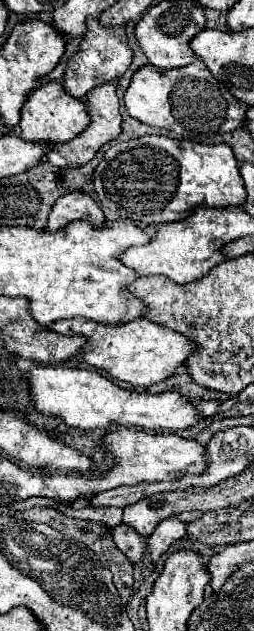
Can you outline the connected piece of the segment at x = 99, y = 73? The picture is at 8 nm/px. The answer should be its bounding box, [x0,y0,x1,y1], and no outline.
[63,19,133,99]

